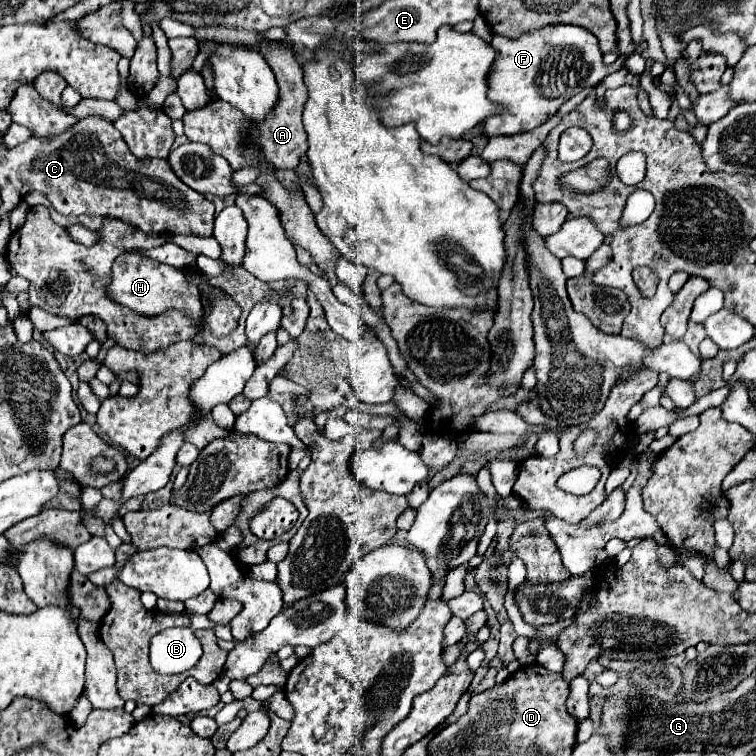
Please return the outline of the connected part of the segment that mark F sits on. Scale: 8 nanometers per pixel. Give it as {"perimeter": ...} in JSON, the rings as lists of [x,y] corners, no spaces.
{"perimeter":[[[565,23],[547,25],[539,31],[525,33],[519,39],[493,35],[493,49],[497,51],[497,57],[487,75],[487,97],[489,101],[499,103],[503,109],[501,113],[489,115],[489,119],[483,123],[489,137],[517,135],[543,125],[577,91],[595,87],[611,71],[621,69],[619,61],[615,63],[615,69],[603,63],[603,53],[599,51],[599,43],[593,33]]]}

